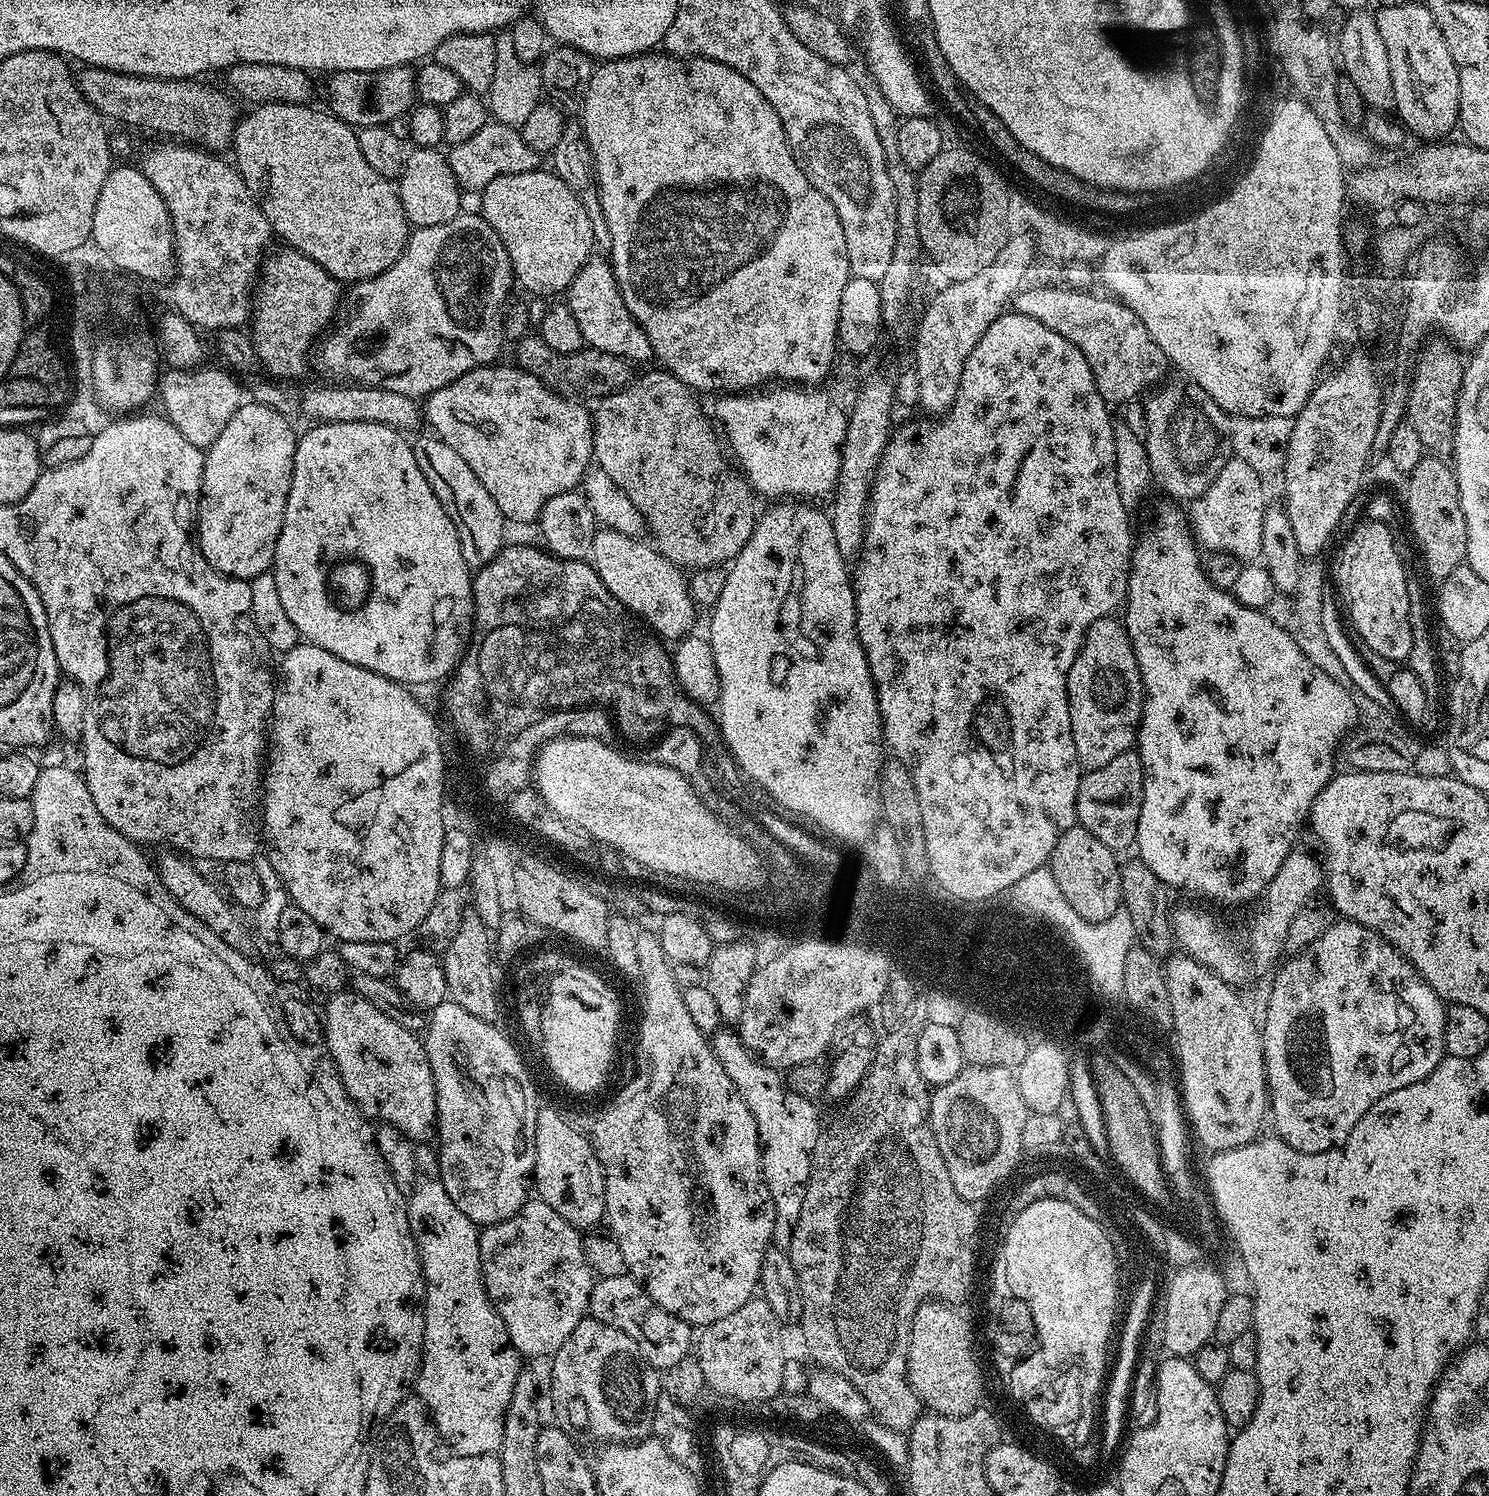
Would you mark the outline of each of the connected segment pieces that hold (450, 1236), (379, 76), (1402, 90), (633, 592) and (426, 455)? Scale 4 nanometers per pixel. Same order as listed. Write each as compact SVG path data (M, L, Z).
M420 1142L416 1144L416 1177L411 1192L407 1193L408 1201L408 1221L412 1237L416 1243L416 1259L420 1261L420 1269L424 1275L424 1342L420 1356L420 1373L416 1376L415 1395L424 1403L428 1409L428 1415L431 1423L436 1425L436 1431L439 1439L449 1444L451 1451L458 1456L491 1456L499 1453L500 1443L502 1442L502 1430L504 1429L504 1415L510 1406L510 1398L514 1394L514 1382L520 1376L522 1367L522 1357L517 1352L514 1345L510 1342L510 1334L506 1330L506 1322L498 1314L498 1310L493 1306L492 1299L488 1297L488 1292L484 1288L484 1275L480 1269L480 1232L478 1225L471 1221L446 1192L443 1186L443 1180L440 1177L439 1158L437 1149L429 1146L427 1143Z
M407 64L369 72L359 72L358 70L333 72L327 77L327 111L337 116L343 124L353 125L357 129L387 126L398 115L412 112L418 100L416 74L417 69Z
M1410 2L1406 6L1390 6L1380 8L1375 13L1376 26L1386 44L1386 54L1390 58L1390 78L1394 78L1395 115L1409 133L1412 132L1421 141L1439 141L1447 137L1451 128L1457 127L1460 118L1460 87L1458 86L1458 70L1454 66L1454 58L1450 58L1450 50L1446 50L1446 38L1442 38L1442 30L1438 30L1438 22L1430 14L1427 3Z
M597 531L592 543L591 566L610 594L633 616L639 617L656 636L665 641L679 641L695 629L692 627L696 624L698 605L692 598L689 581L680 565L662 555L659 548L644 542L626 534Z
M427 435L412 444L412 453L418 462L418 470L422 470L422 474L426 474L426 482L430 482L430 490L434 490L434 494L438 498L438 502L442 502L446 514L450 514L450 522L454 522L454 526L458 530L462 558L468 563L469 569L480 569L490 563L506 544L504 515L502 510L498 510L498 502L494 502L494 498L490 498L486 486L482 486L482 482L478 482L478 474L474 474L474 470L470 470L470 466L466 466L466 461L454 449L446 446L446 442L442 442L439 436Z

